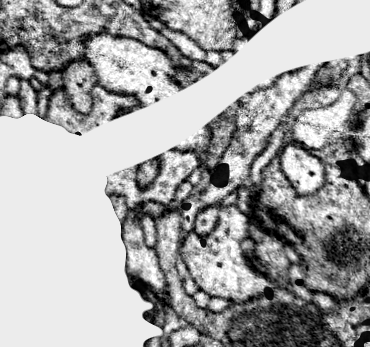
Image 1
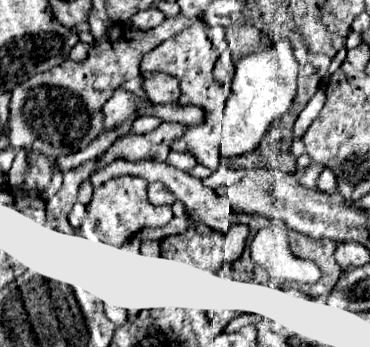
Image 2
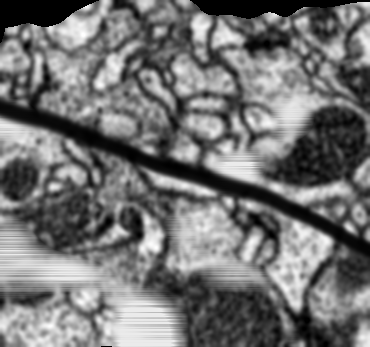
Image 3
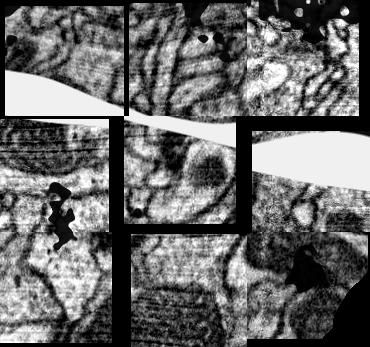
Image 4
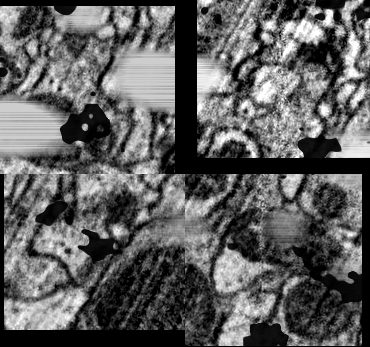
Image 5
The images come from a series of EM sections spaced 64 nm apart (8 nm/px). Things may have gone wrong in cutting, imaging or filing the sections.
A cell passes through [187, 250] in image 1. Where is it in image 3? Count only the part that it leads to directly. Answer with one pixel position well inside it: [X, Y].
[304, 241]

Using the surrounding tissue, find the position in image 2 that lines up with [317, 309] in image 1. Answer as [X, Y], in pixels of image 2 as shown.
[95, 346]

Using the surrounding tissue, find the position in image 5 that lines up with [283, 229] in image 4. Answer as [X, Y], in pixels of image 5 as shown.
[271, 204]

